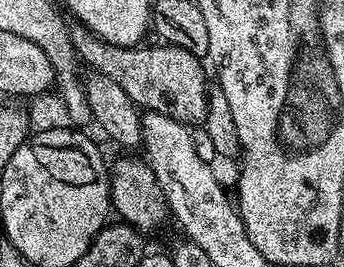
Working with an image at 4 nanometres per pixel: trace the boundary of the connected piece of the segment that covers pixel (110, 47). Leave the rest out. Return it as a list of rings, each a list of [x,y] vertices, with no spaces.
[[[67,16],[65,20],[79,62],[85,68],[87,65],[88,70],[95,74],[112,79],[139,110],[168,115],[183,123],[205,122],[208,80],[199,58],[180,47],[165,43],[139,43],[125,49],[95,37],[75,17]]]

